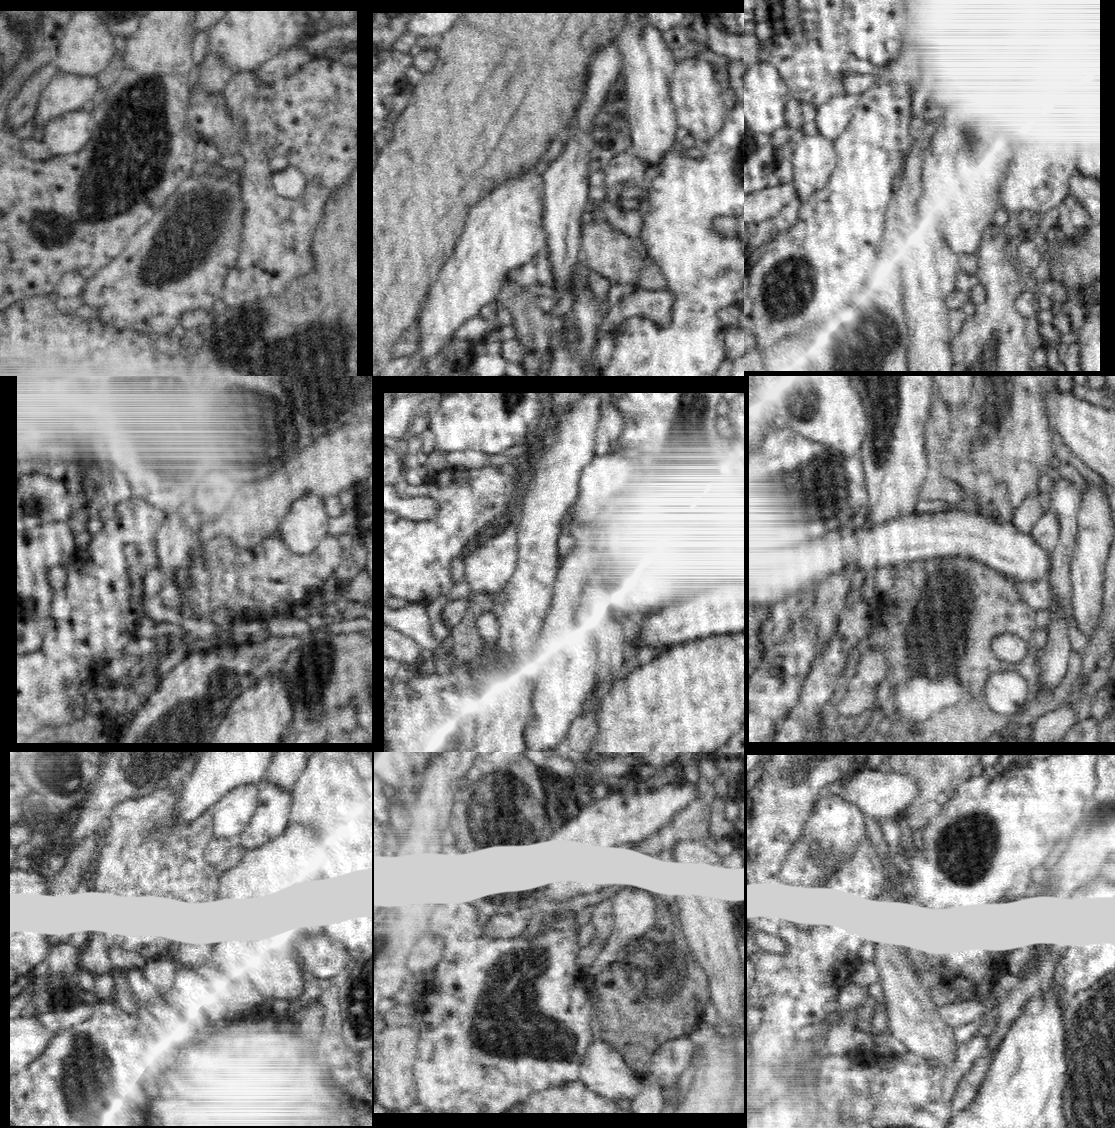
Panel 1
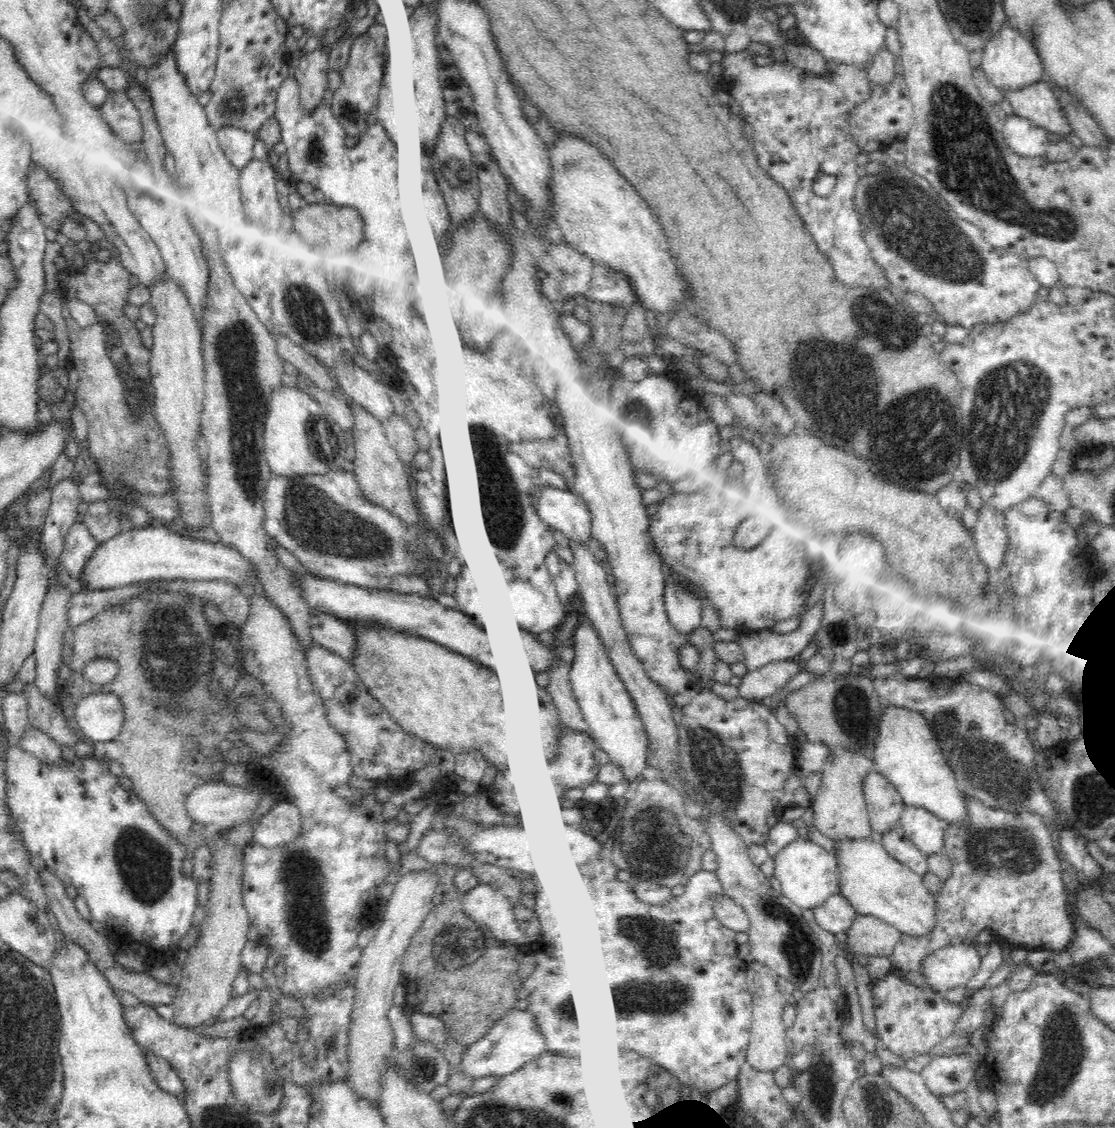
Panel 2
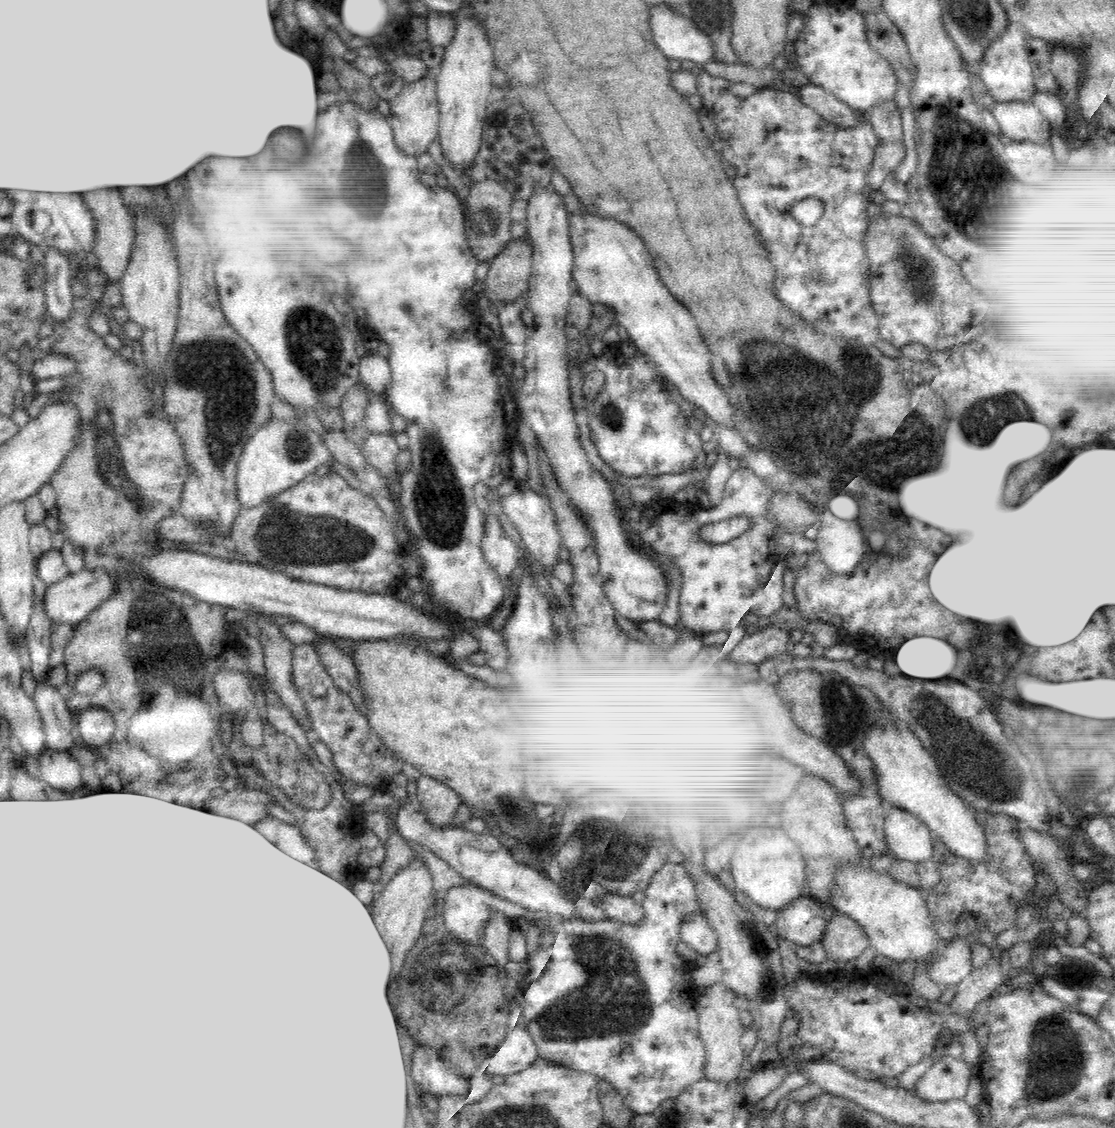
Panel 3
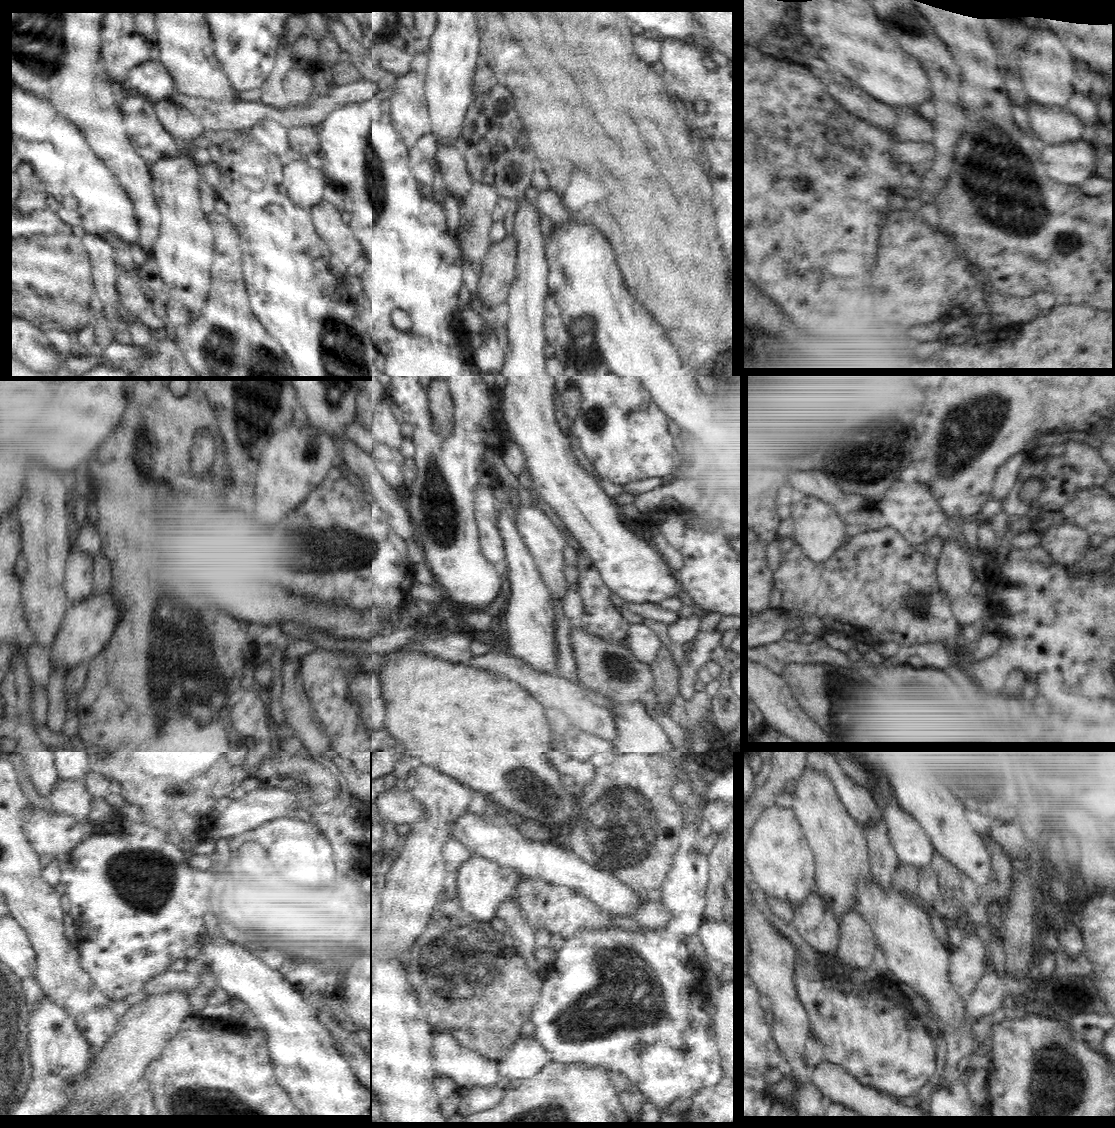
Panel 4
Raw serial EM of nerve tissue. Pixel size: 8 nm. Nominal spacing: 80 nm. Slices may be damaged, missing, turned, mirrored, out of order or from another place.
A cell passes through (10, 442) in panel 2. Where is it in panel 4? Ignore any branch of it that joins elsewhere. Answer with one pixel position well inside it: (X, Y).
(93, 397)

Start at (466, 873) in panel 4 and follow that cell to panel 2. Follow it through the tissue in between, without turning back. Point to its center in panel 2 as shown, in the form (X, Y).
(486, 905)

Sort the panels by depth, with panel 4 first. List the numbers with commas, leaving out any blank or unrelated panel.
4, 3, 1, 2

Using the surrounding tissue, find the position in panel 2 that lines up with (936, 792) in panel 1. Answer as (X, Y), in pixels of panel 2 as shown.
(173, 810)

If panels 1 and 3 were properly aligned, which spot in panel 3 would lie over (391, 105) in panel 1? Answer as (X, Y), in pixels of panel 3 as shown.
(723, 129)

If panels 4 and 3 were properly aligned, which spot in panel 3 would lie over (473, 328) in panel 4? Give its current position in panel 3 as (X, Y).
(488, 314)

